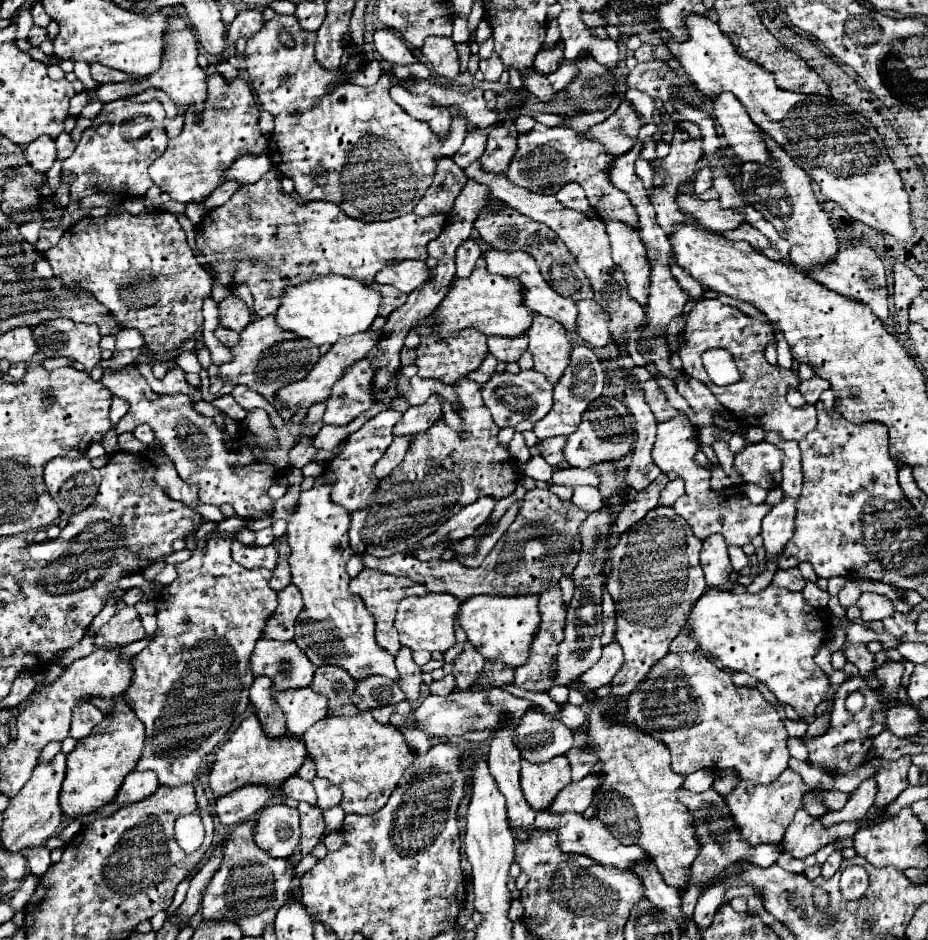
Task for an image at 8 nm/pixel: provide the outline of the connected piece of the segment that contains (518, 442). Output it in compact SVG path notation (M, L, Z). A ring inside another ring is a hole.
M516 432L513 436L513 440L510 442L508 450L512 453L516 453L512 457L518 462L526 463L531 458L531 453L529 453L528 458L525 458L526 444L525 439L521 432Z

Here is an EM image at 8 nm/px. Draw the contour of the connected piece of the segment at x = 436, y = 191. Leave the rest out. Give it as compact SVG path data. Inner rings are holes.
M437 158L437 172L433 184L427 188L425 196L415 206L417 216L429 216L439 212L449 212L459 190L467 182L463 170L451 158Z

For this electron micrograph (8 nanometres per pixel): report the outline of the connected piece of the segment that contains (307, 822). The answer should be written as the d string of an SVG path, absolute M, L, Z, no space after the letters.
M299 802L299 814L301 814L301 844L299 844L299 850L295 850L295 854L291 856L291 862L295 864L299 864L299 860L313 850L313 846L325 832L323 810L319 806Z

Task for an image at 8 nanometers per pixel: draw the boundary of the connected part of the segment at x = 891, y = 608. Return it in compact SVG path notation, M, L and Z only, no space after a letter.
M863 592L857 606L861 610L863 620L883 620L891 612L895 612L895 604L887 596L875 592Z

